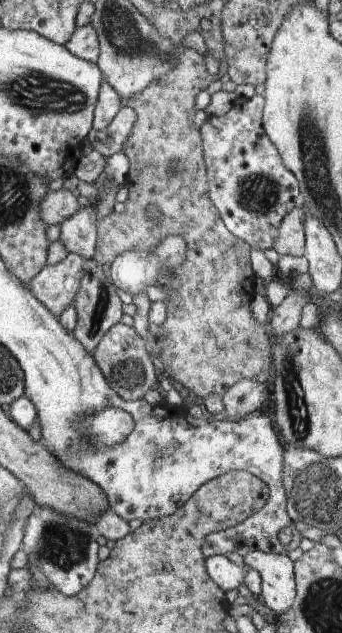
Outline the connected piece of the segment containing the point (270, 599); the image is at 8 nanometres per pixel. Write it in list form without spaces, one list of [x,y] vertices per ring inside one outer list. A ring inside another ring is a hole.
[[[249,551],[244,562],[258,571],[263,581],[261,601],[278,615],[293,606],[297,596],[294,562],[286,554]]]

